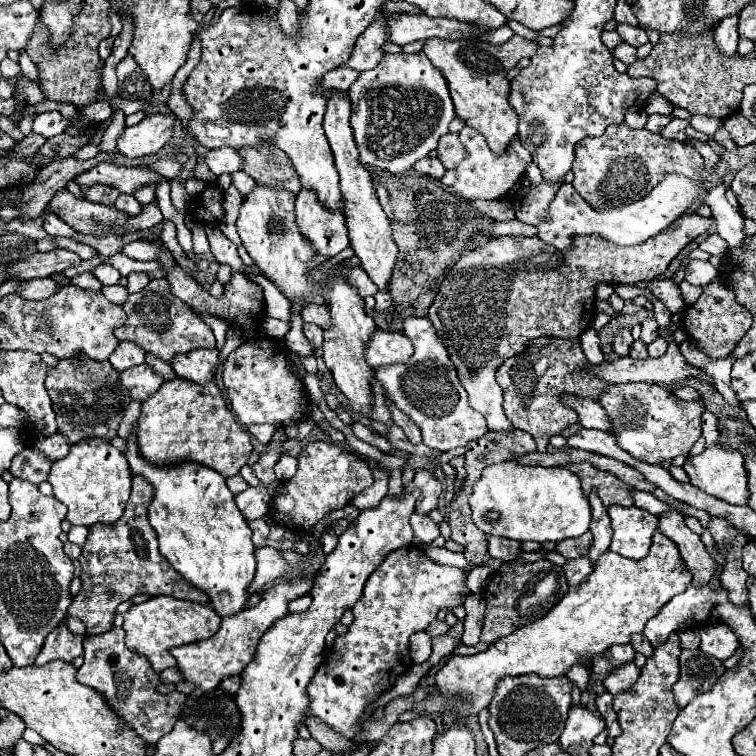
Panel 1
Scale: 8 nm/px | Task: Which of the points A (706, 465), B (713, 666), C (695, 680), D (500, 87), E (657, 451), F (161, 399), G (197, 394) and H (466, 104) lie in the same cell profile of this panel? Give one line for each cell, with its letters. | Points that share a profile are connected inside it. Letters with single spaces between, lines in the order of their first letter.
A
B C
D H
E
F G

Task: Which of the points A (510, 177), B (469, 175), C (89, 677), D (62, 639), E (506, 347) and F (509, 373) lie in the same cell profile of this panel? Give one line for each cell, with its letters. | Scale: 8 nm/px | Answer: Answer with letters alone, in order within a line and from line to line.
A B
C
D
E
F

